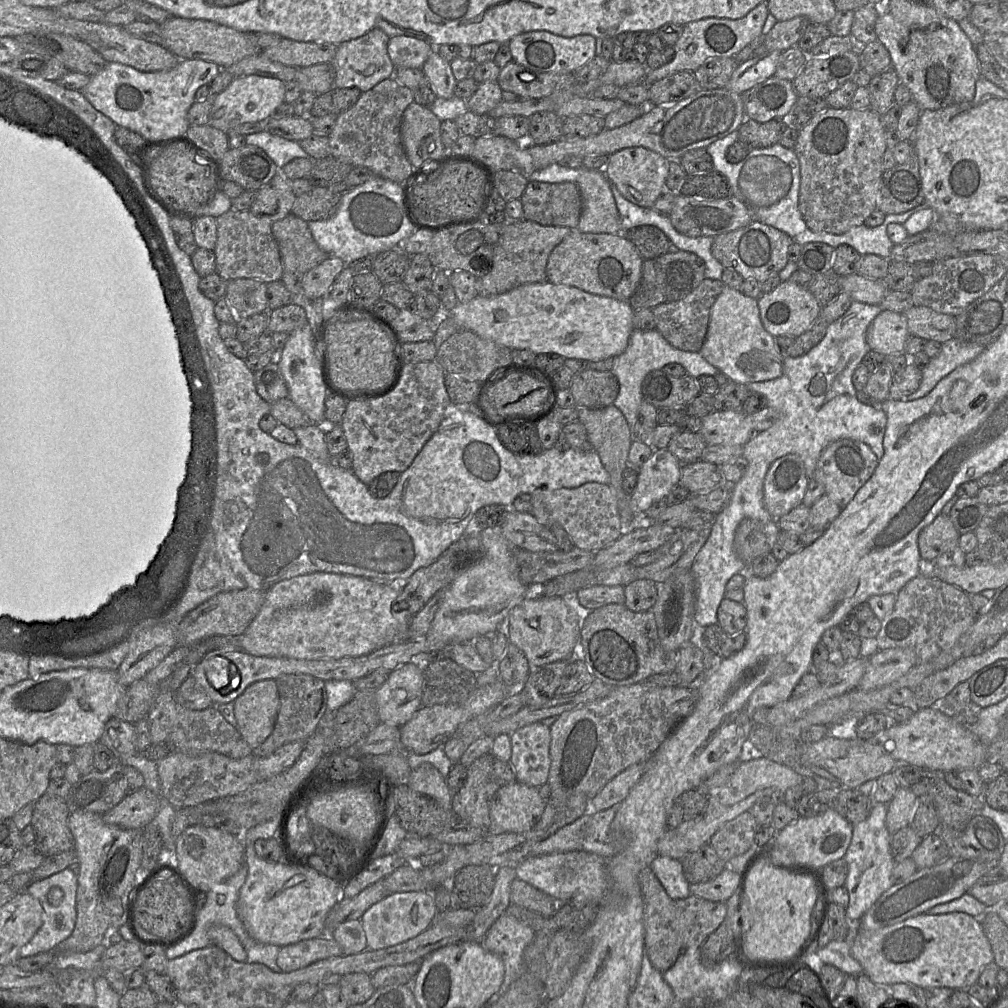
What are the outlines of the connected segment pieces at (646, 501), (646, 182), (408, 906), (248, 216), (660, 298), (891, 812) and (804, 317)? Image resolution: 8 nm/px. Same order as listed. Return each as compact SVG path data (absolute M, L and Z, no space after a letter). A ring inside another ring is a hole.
M667 448L655 449L637 472L638 482L635 490L629 496L629 504L632 512L639 518L653 503L665 498L679 484L682 464Z
M643 147L624 148L609 155L605 176L625 199L640 207L652 208L655 201L666 191L668 160Z
M430 890L387 895L372 905L360 919L367 938L366 949L383 949L416 937L431 925L437 912L437 906Z
M229 210L216 218L217 241L214 248L216 272L226 280L250 278L264 283L281 280L283 264L272 234L273 222L254 215L250 210Z
M674 246L672 251L664 255L643 261L641 281L628 302L634 311L644 308L653 309L660 304L683 299L705 278L703 259L692 252L678 250Z
M902 787L898 788L888 804L886 816L886 827L891 835L911 825L918 799L912 791Z
M791 280L781 282L773 291L757 298L760 318L767 332L774 337L797 337L806 332L819 317L821 305L809 291Z

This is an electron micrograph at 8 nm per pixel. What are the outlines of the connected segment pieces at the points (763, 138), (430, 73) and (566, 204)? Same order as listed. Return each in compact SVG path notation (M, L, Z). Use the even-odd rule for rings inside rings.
M746 118L737 130L738 140L750 149L767 148L779 143L787 126L788 118L774 118L763 123Z
M433 50L421 69L437 97L452 98L457 83L450 67L437 50Z
M528 180L520 201L526 220L543 226L578 227L582 201L575 182Z

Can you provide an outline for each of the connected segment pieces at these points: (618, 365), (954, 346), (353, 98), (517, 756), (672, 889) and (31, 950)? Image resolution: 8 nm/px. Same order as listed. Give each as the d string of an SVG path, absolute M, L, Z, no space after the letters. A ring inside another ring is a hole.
M634 329L630 335L626 350L617 356L614 367L611 372L617 378L619 383L619 393L613 405L617 407L624 415L631 430L632 437L634 426L637 421L640 404L643 401L642 382L645 377L655 370L663 369L667 364L681 364L687 371L687 374L698 378L702 375L716 376L719 370L710 364L700 352L683 351L672 346L657 330L642 331Z
M956 338L943 343L939 355L931 358L929 364L923 369L918 390L903 400L912 401L926 396L942 378L957 367L975 359L983 349L983 346L966 343Z
M336 88L316 96L307 117L337 116L351 108L359 99L362 92L356 88Z
M536 722L510 734L510 740L512 753L509 764L516 775L517 781L538 789L547 784L551 765L550 727L542 724L542 722Z
M658 855L649 868L672 899L684 899L691 895L681 860Z
M70 869L56 873L48 878L34 881L27 889L27 892L37 898L43 907L43 923L33 938L22 947L20 957L34 956L47 951L54 951L57 946L66 940L75 927L76 923L76 895L77 895L78 875ZM52 887L59 887L63 891L63 898L53 905L48 900L48 892Z

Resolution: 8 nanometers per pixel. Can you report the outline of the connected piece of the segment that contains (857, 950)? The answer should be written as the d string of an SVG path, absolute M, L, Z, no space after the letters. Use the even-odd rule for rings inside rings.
M963 912L947 914L920 914L903 922L876 931L862 931L851 943L851 955L861 964L864 974L877 985L909 983L926 988L947 987L966 990L977 983L983 969L994 961L990 942L986 937L979 918Z

